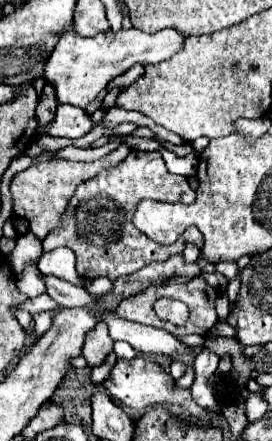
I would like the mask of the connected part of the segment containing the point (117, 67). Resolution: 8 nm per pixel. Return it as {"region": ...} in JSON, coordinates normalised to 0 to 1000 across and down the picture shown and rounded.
{"region":[[[485,61],[434,70],[426,84],[404,84],[397,75],[301,84],[257,66],[221,79],[206,107],[191,111],[191,125],[176,125],[162,147],[162,179],[206,197],[206,220],[221,234],[316,243],[353,224],[368,206],[390,202],[390,193],[419,175],[463,166],[493,143],[529,147],[618,138],[647,116],[669,116],[676,88],[691,88],[691,79],[640,66],[596,66],[581,75],[544,79]]]}

